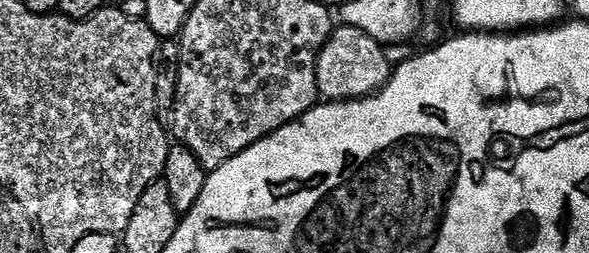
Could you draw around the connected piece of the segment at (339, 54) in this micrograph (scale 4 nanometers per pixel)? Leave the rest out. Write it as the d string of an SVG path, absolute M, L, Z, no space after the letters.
M339 26L331 33L331 37L325 42L325 46L319 52L317 62L317 86L320 97L327 102L338 102L340 100L362 100L364 96L374 96L379 92L391 78L393 66L389 58L385 58L385 47L374 41L365 34L364 30Z

